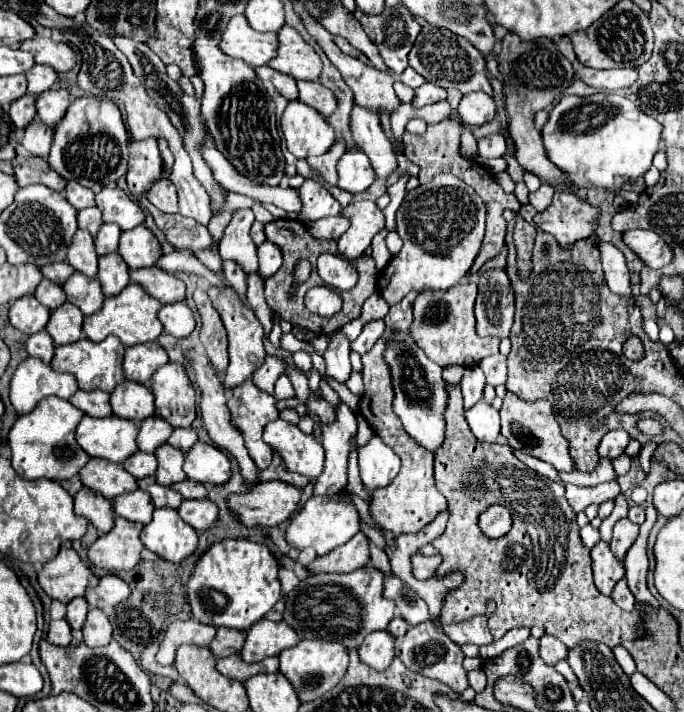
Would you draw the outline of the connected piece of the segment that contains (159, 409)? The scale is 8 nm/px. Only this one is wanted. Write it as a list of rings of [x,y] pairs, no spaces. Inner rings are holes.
[[[168,362],[152,376],[152,392],[156,396],[156,414],[174,428],[188,428],[196,418],[196,390],[186,368]]]

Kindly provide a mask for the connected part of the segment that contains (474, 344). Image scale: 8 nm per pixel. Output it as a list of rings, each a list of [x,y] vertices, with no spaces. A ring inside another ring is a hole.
[[[460,282],[446,292],[432,292],[424,288],[414,300],[414,320],[410,326],[412,340],[424,350],[424,354],[440,364],[442,368],[460,364],[464,368],[476,366],[490,354],[498,354],[498,344],[494,336],[480,338],[474,330],[474,300],[476,300],[476,284],[474,282]]]

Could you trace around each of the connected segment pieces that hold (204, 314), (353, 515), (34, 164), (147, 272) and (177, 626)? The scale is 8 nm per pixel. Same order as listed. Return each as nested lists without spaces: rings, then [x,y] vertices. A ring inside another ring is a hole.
[[[196,288],[194,302],[202,318],[200,328],[200,342],[206,348],[206,354],[210,358],[210,364],[218,370],[226,370],[228,366],[228,336],[224,332],[224,324],[220,320],[220,314],[212,308],[212,302],[208,300],[208,294],[204,288]]]
[[[342,494],[338,496],[312,496],[304,508],[292,518],[288,530],[286,530],[286,540],[296,546],[298,550],[302,548],[314,548],[318,556],[324,556],[332,548],[346,544],[354,534],[360,532],[360,516],[354,506],[354,502]]]
[[[38,156],[20,158],[14,168],[14,176],[20,186],[44,184],[56,192],[62,192],[66,188],[66,180],[58,172],[54,172],[44,158],[38,158]]]
[[[156,266],[152,268],[138,268],[130,270],[130,278],[140,284],[152,298],[160,300],[162,304],[182,302],[184,300],[184,282],[170,272],[164,272]]]
[[[174,620],[164,636],[164,642],[160,644],[160,650],[156,654],[156,660],[160,664],[174,664],[176,648],[180,644],[196,644],[196,646],[208,646],[214,640],[216,628],[210,624],[200,624],[198,620]]]

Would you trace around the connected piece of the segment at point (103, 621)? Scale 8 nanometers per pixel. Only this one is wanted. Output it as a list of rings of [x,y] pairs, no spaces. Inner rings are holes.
[[[92,608],[88,612],[88,618],[84,622],[84,642],[90,648],[98,648],[98,646],[106,646],[112,640],[112,626],[106,618],[106,614],[98,608]]]

